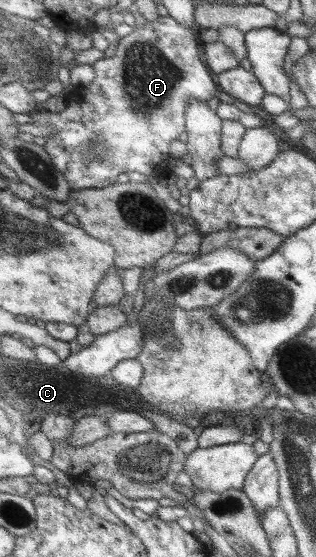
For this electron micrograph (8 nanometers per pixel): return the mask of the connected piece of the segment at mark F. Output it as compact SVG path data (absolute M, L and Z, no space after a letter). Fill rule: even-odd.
M159 16L152 22L145 22L142 26L135 27L129 35L122 37L116 45L117 51L115 51L113 57L99 59L99 61L93 63L92 67L95 72L95 78L88 87L85 86L83 93L75 93L73 91L73 95L68 96L67 106L63 111L51 113L50 111L38 108L38 110L31 113L33 120L30 123L37 123L37 125L47 123L47 125L53 125L57 129L57 134L53 134L49 138L45 137L46 142L43 147L49 154L54 167L63 174L63 177L69 183L71 190L101 189L114 185L116 183L116 177L120 173L127 173L127 171L137 171L137 173L143 173L146 177L151 175L159 180L169 177L172 172L169 169L168 163L173 158L173 152L169 150L169 144L175 141L175 139L178 139L180 133L184 132L187 106L193 102L207 102L212 97L215 97L219 91L214 74L207 67L207 64L199 59L198 42L195 39L197 33L198 30L181 25L171 16ZM89 143L95 145L95 150L89 148Z

